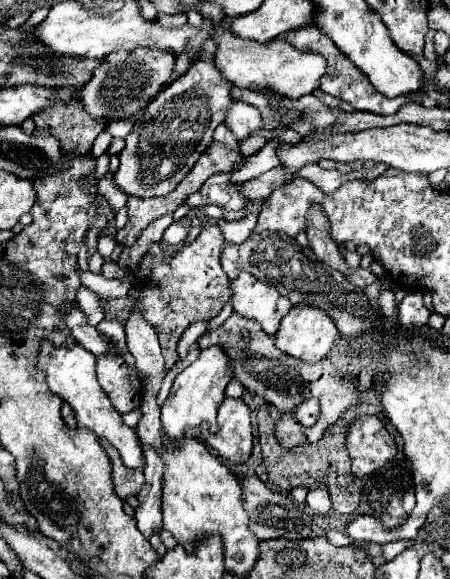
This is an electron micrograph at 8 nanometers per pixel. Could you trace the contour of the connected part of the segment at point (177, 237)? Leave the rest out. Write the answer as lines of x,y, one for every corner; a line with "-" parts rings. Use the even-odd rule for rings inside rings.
194,209
186,219
182,219
182,221
174,221
174,223
164,231
164,243
174,243
174,245
182,243
184,237
186,237
186,233
188,233
188,229
190,229
188,219
190,219
190,217
198,217
198,215
200,215
200,209

